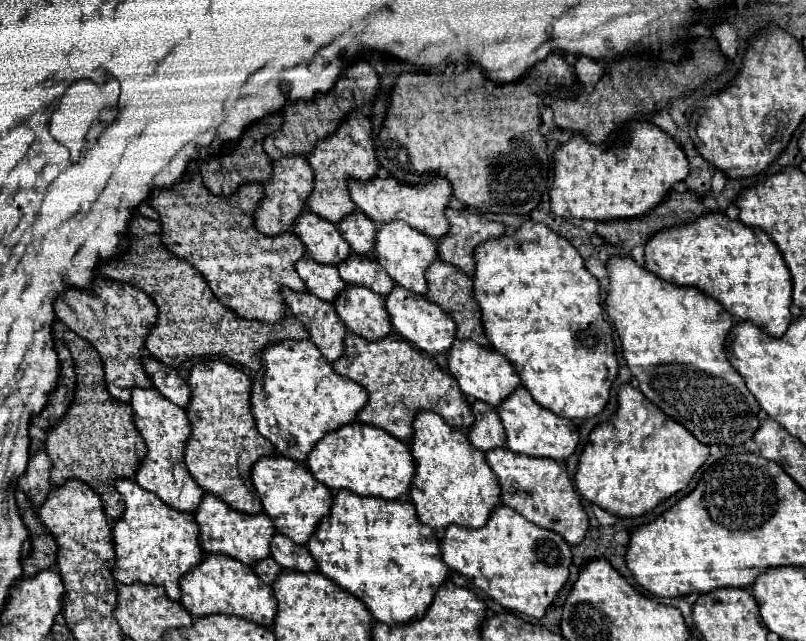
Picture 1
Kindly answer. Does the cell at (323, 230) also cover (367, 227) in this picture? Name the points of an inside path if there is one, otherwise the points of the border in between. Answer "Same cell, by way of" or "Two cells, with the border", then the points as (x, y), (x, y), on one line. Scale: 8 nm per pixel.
Two cells, with the border (336, 224), (343, 239), (351, 246), (352, 252)

